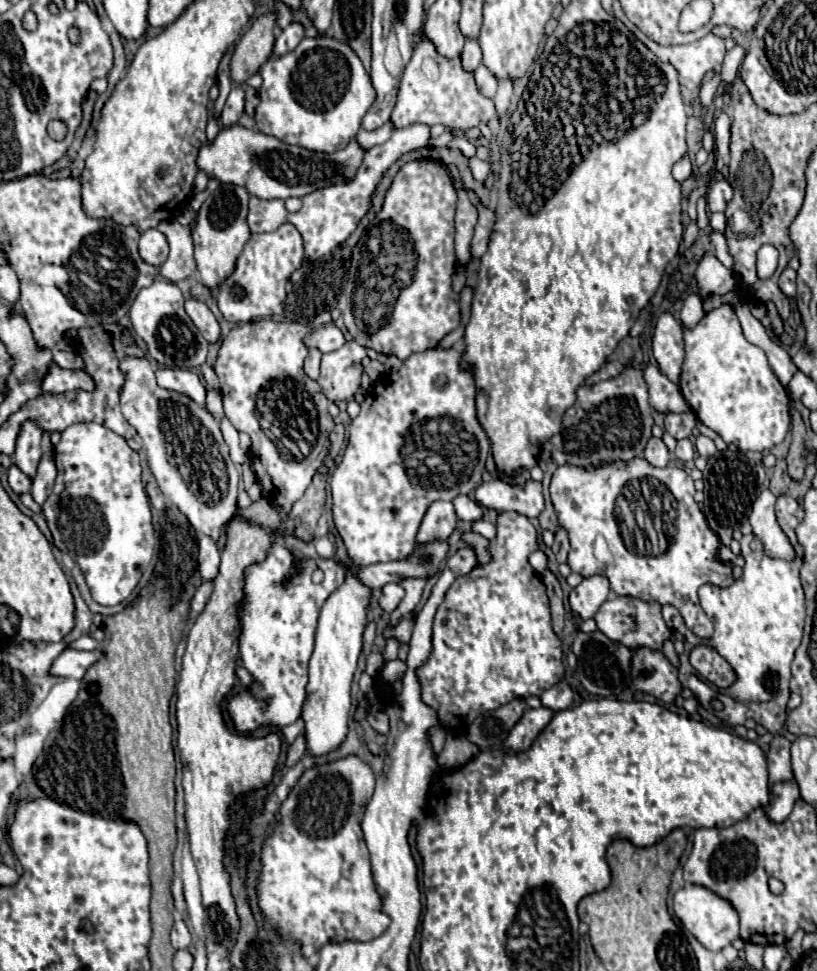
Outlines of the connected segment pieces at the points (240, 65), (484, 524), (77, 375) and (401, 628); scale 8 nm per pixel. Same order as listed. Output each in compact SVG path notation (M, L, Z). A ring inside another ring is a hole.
M272 13L258 17L244 37L236 43L236 51L230 61L230 79L236 85L244 85L250 75L254 75L262 63L270 57L274 47L272 27L276 17Z
M485 519L473 522L472 531L481 534L489 540L494 539L496 536L496 526Z
M58 365L50 367L50 373L42 379L42 389L44 393L66 393L74 389L84 389L92 391L96 387L94 379L84 371L84 369L60 369Z
M412 613L410 615L406 615L396 627L388 627L386 631L384 631L384 637L388 639L388 637L396 637L400 643L408 643L410 641L410 635L412 635Z

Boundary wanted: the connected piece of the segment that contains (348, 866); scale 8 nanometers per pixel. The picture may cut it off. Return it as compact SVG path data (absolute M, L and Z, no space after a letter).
M358 757L312 767L304 771L298 785L290 791L280 807L280 821L272 827L262 851L260 873L260 909L268 919L268 929L276 929L284 939L302 941L302 953L312 955L328 941L368 941L380 935L390 919L380 911L380 895L376 891L372 869L368 865L368 849L362 839L362 815L374 791L374 773Z

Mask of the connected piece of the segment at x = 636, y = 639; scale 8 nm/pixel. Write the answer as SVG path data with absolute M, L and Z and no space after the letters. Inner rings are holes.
M612 597L608 599L600 611L596 613L596 625L608 639L626 645L628 649L638 649L638 647L650 647L650 649L660 649L664 639L670 639L672 631L666 627L660 605L658 603L646 603L642 599L632 599L632 597Z

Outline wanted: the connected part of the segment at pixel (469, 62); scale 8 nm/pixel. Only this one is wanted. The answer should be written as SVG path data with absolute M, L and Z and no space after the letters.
M466 39L466 47L464 47L460 59L462 59L462 69L466 73L476 71L476 67L480 65L480 59L482 59L482 51L480 51L480 45L476 39Z

